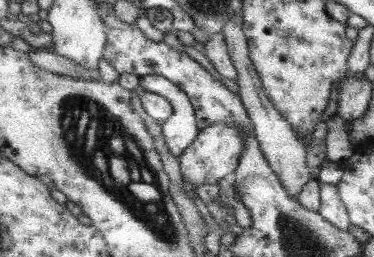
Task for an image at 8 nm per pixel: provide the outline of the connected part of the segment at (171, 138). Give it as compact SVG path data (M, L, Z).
M147 75L140 79L140 85L146 92L162 95L172 103L174 115L162 124L162 133L170 152L178 159L195 142L201 130L195 105L184 88L170 83L168 78Z

